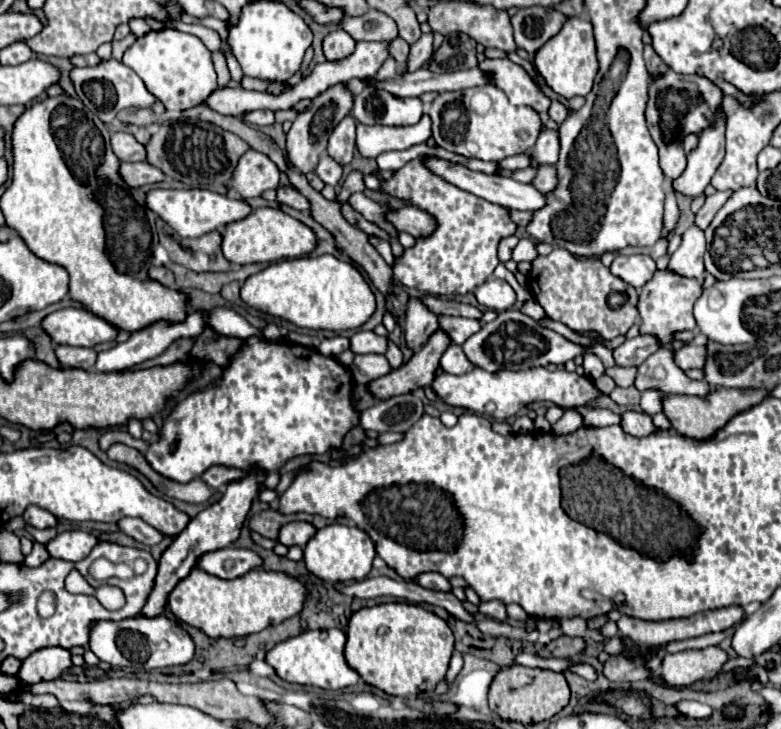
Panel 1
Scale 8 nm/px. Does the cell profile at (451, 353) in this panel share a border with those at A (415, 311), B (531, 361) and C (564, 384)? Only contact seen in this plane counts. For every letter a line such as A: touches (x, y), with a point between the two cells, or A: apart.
A: apart
B: touches (466, 355)
C: touches (454, 373)

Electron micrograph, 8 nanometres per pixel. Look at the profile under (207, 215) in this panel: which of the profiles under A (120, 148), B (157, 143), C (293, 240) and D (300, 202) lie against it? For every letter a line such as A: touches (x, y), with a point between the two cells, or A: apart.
A: apart
B: touches (197, 188)
C: touches (237, 220)
D: apart

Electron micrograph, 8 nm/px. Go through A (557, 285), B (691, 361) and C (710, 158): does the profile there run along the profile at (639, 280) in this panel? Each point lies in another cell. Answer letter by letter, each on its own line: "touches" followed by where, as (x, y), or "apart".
A: touches (622, 279)
B: apart
C: apart

